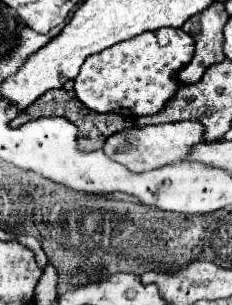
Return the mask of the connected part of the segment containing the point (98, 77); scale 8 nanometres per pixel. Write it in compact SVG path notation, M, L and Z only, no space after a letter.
M160 29L138 35L128 43L112 45L84 61L74 91L80 101L96 113L118 113L124 117L140 117L158 113L180 89L178 71L192 61L194 39L182 29Z

